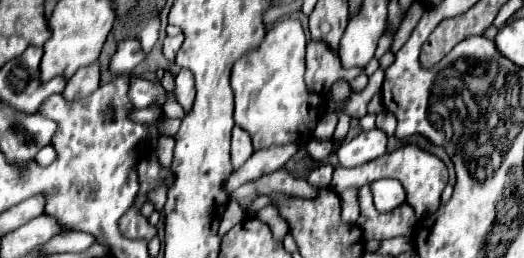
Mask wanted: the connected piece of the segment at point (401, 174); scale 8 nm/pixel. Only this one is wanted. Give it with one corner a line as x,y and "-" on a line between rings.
403,146
403,148
397,148
395,152
391,154
383,154
375,160
371,160
359,168
341,168
337,166
333,170
333,180
329,184
329,188
333,192
343,192
347,188
359,188
363,184
371,184
375,180
381,180
381,178
395,178
403,184
405,192
407,192
407,204
415,210
415,216
417,218
423,218
423,216
429,216
429,214
435,214
437,208
439,208
439,202
441,202
441,192
447,184
447,168
445,164
429,154
429,152
423,152
421,148
417,146

